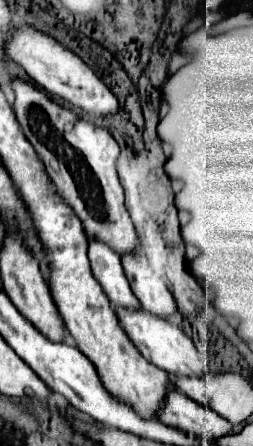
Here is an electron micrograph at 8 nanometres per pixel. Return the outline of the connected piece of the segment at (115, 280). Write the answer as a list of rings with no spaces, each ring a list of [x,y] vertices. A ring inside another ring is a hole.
[[[98,238],[90,240],[90,250],[88,258],[92,264],[92,274],[104,288],[108,300],[116,306],[128,306],[128,308],[138,308],[140,302],[130,290],[130,284],[126,280],[120,254],[116,254],[106,242],[100,242]]]

